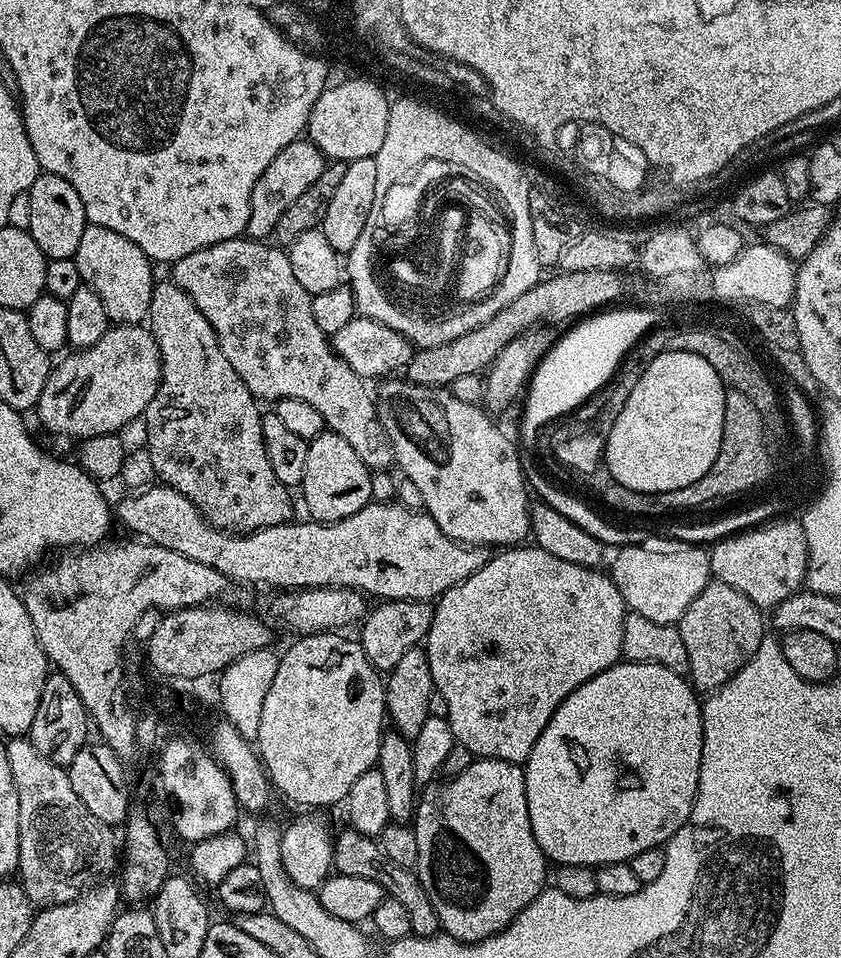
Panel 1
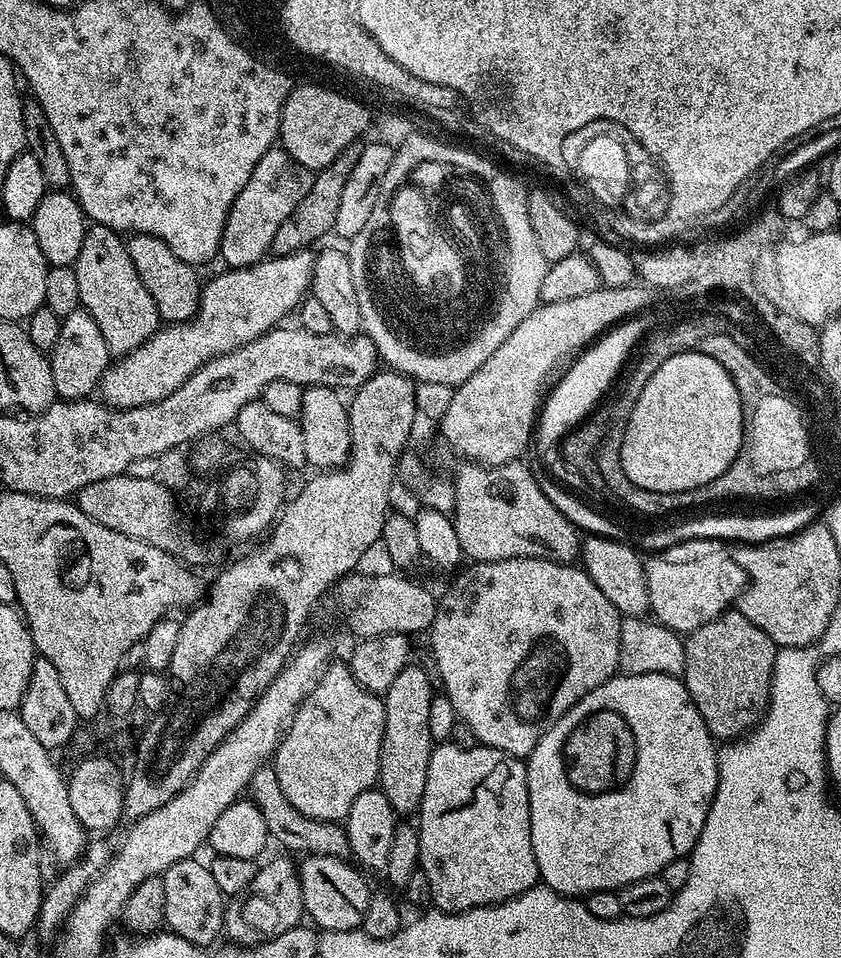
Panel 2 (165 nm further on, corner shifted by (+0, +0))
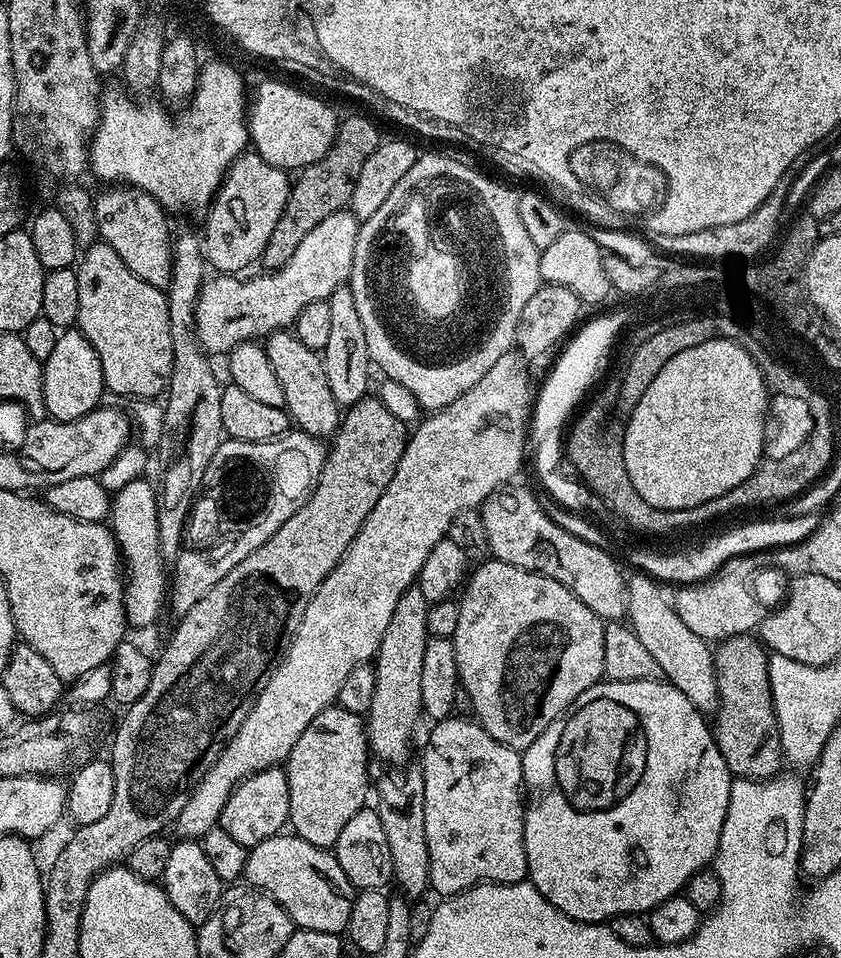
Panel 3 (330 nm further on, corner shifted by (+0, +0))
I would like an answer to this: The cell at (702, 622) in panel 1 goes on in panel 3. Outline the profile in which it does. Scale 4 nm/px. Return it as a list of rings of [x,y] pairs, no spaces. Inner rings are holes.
[[[752,634],[731,636],[714,648],[716,689],[720,695],[714,713],[716,745],[733,777],[741,780],[771,780],[781,771],[780,731],[768,678],[769,659],[765,645]]]

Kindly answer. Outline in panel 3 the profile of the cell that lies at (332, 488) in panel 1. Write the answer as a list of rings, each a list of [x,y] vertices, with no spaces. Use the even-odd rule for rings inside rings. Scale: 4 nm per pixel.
[[[292,330],[273,332],[263,341],[262,347],[270,358],[270,366],[274,366],[274,372],[284,386],[284,408],[294,421],[295,427],[319,438],[335,437],[342,419],[342,405],[330,390],[330,378],[326,378],[321,353],[312,352],[302,346],[302,342]]]

